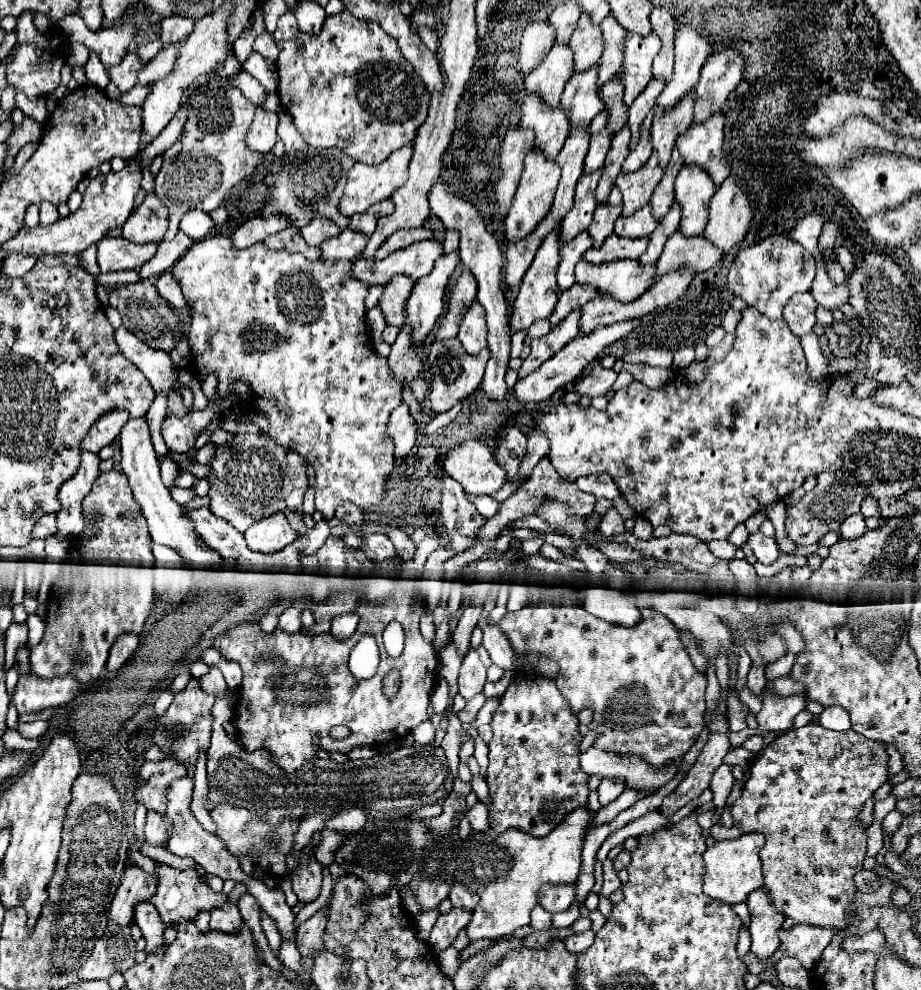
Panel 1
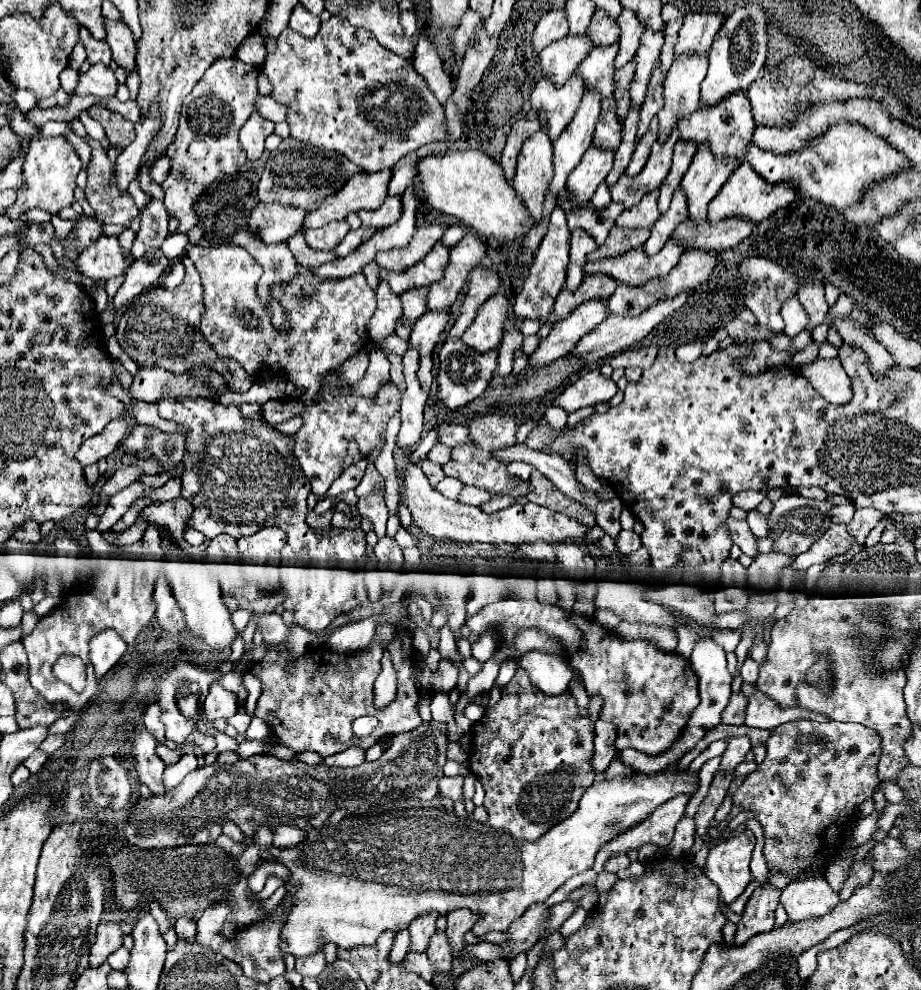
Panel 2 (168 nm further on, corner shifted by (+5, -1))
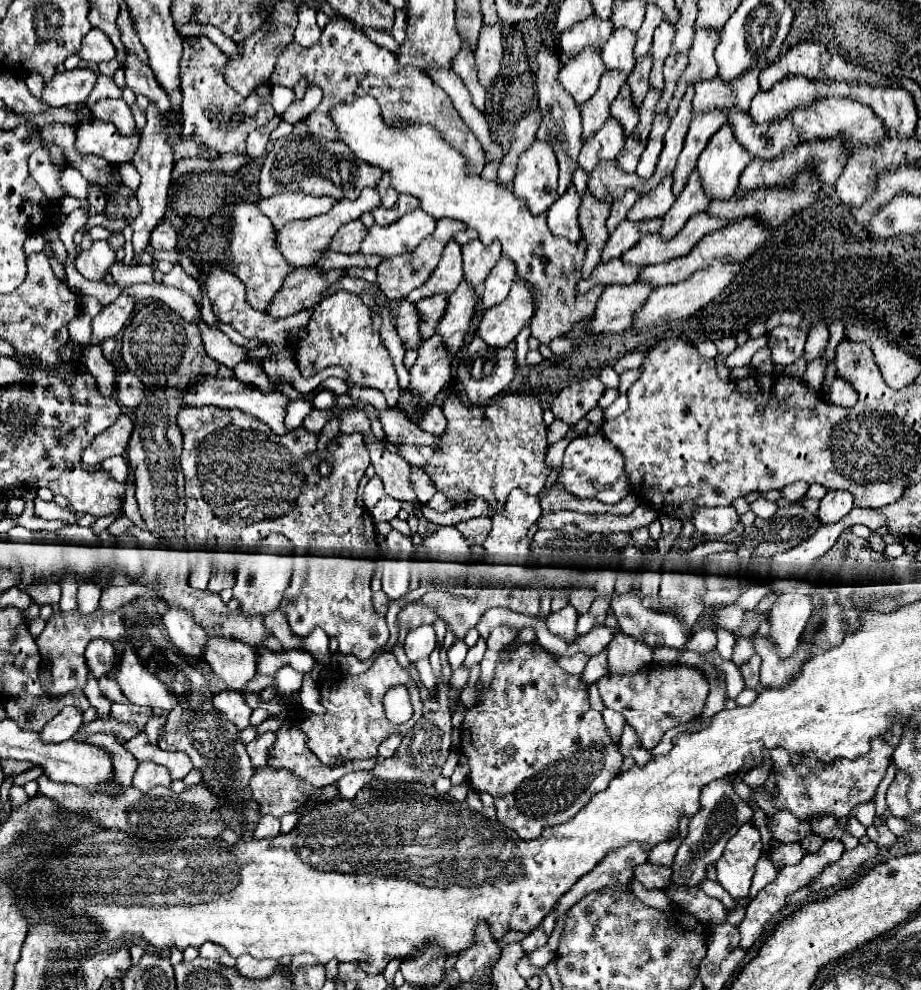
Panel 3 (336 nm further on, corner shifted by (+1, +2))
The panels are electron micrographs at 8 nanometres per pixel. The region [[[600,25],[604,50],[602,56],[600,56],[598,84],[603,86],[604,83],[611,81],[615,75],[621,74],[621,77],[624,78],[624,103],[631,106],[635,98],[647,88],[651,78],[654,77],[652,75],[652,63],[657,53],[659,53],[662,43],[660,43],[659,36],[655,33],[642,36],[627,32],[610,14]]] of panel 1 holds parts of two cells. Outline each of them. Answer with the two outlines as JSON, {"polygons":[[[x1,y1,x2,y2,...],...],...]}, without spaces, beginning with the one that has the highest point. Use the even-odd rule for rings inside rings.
{"polygons":[[[609,14,601,22,604,50,600,56,598,84,603,86,618,75,624,60,624,40,628,32]],[[628,32,624,40,624,60,619,74,624,78,624,103,631,106,651,81,652,63,662,43,655,33,642,36]]]}

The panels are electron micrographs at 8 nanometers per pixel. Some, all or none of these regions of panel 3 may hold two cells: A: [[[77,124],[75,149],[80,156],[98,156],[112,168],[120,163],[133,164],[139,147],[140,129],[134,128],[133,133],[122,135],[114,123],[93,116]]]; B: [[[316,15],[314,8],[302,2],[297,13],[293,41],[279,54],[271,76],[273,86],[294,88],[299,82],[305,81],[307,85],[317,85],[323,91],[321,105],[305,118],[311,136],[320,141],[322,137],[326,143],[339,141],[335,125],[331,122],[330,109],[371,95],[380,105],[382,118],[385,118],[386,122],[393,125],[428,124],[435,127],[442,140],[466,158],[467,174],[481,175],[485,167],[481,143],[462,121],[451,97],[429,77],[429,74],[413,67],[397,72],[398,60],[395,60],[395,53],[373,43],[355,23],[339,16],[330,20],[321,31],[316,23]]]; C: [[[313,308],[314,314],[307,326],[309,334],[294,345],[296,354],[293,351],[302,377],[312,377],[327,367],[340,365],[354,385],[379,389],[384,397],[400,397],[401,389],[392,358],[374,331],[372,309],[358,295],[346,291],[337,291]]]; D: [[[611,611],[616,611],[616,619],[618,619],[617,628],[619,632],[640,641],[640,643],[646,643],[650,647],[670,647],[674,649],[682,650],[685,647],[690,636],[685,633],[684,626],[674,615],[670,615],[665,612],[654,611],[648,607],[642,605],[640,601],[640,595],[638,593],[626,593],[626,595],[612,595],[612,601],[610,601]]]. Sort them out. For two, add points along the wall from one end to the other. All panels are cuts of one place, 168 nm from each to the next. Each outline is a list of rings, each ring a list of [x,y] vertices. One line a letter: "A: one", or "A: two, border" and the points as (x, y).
A: one
B: two, border (321, 31), (319, 40), (309, 47), (303, 47), (293, 40)
C: one
D: one

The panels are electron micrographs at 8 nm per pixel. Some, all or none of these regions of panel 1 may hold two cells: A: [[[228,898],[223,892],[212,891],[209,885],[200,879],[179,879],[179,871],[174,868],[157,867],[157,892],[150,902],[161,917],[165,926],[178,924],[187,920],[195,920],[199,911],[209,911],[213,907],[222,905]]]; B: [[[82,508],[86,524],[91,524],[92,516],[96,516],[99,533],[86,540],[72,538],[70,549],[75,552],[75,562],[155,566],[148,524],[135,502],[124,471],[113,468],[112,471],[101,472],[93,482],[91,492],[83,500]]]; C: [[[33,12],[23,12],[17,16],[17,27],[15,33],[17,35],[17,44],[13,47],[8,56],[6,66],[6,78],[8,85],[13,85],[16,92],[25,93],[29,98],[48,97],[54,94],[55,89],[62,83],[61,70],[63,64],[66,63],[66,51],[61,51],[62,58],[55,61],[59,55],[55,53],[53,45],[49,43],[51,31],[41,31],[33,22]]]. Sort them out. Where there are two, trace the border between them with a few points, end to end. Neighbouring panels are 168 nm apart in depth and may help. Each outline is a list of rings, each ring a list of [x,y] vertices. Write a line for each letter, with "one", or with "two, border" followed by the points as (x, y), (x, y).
A: one
B: one
C: one

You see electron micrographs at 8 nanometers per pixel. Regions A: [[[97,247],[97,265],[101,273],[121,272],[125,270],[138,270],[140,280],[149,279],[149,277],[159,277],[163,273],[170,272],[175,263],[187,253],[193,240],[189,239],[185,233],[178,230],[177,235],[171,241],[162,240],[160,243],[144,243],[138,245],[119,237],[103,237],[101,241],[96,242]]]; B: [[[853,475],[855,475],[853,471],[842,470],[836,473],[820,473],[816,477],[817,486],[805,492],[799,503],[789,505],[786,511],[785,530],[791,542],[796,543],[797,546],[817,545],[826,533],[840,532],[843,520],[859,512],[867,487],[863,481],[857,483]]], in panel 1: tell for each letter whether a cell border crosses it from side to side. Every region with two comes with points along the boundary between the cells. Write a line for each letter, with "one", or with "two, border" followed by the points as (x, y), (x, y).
A: two, border (156, 244), (154, 253), (138, 269)
B: one

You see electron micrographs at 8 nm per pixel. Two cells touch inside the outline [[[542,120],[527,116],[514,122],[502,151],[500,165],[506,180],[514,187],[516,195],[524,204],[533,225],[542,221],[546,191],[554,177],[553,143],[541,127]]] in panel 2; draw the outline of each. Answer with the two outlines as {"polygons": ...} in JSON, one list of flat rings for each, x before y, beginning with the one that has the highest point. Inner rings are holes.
{"polygons":[[[527,116,518,119,512,124,510,134,508,134,502,151,501,160,499,160,500,165,504,169,504,176,509,183,513,181,516,175,516,166,522,145,527,138,530,138,532,134,542,129,541,123,542,120]],[[543,129,532,134,522,145,516,175,511,182,524,204,533,225,542,221,546,191,554,177,553,143]]]}

